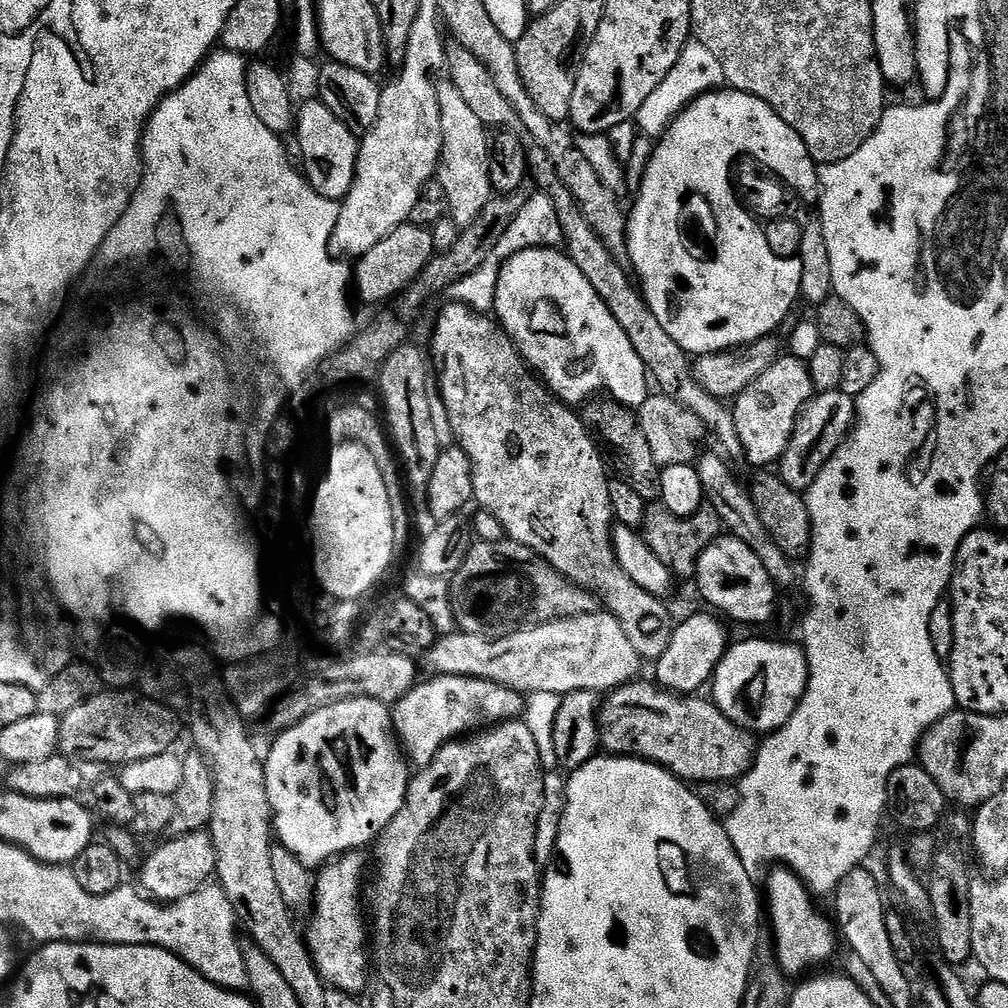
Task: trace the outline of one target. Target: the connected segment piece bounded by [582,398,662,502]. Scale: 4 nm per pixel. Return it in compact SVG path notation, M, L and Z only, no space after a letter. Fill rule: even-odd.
M593 398L583 405L582 419L589 430L601 441L604 439L620 455L621 462L628 467L622 476L629 486L640 494L644 501L659 501L662 494L661 469L654 462L654 450L650 450L650 445L646 442L646 434L642 432L639 415L624 404L619 404L617 400Z

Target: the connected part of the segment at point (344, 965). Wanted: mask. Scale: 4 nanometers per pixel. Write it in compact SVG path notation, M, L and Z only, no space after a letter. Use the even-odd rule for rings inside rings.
M346 854L335 862L329 863L319 873L316 881L314 915L311 917L313 918L312 933L307 933L306 936L308 948L312 951L312 961L320 971L324 983L353 994L363 993L363 988L368 984L368 948L364 945L368 936L364 933L364 916L360 913L360 879L364 876L364 864L358 857L359 855L356 854Z

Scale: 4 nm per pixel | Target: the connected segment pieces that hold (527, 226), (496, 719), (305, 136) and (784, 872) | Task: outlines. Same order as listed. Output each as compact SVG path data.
M541 192L531 193L528 202L520 210L520 214L494 245L493 252L486 259L485 264L478 267L478 270L475 270L469 277L462 278L461 281L451 287L451 299L458 304L467 304L475 312L491 313L496 306L496 291L498 290L500 267L510 257L513 257L516 253L521 253L522 250L557 247L562 243L561 223L558 222L558 214L555 213L550 198Z
M437 676L417 683L392 709L396 735L402 741L407 759L423 770L432 763L440 749L455 740L495 728L508 720L515 720L525 711L526 700L521 693L504 688L489 680L469 676Z
M312 98L304 105L299 105L294 125L294 137L300 143L300 156L304 159L302 171L307 176L308 181L324 198L330 198L337 202L343 201L344 195L354 186L354 174L358 166L358 154L360 153L360 140L357 133L342 120L330 106L326 106L319 98Z
M776 866L768 873L766 881L766 904L772 907L770 927L776 945L776 957L785 976L803 977L807 968L816 968L824 964L836 952L838 932L833 921L823 916L816 909L817 901L813 893L808 891L808 885L800 877L795 876L790 869Z

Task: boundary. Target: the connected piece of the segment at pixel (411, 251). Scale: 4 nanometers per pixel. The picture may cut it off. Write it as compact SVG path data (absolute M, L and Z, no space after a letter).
M400 224L391 234L359 257L354 268L354 286L359 296L370 304L391 301L411 287L425 266L435 256L432 231L418 224Z

